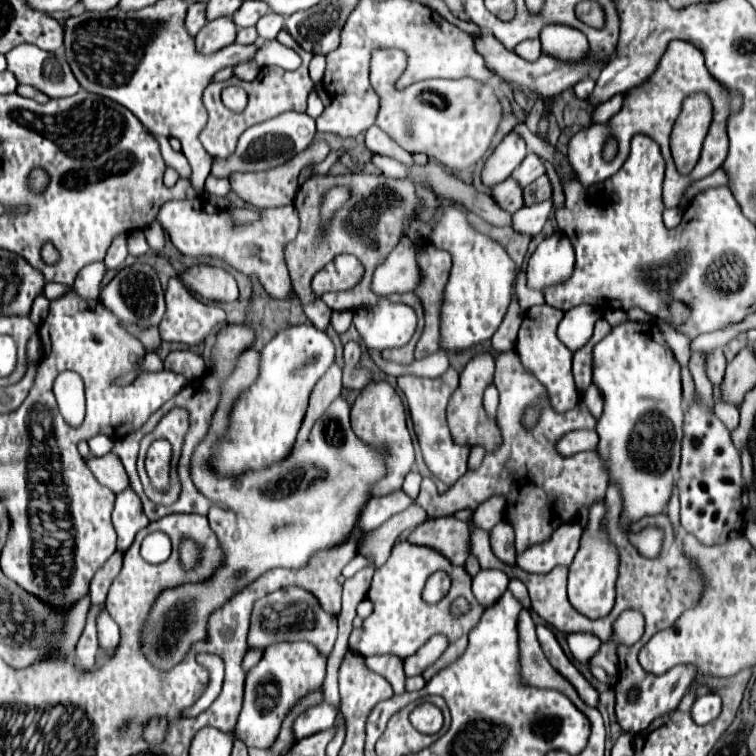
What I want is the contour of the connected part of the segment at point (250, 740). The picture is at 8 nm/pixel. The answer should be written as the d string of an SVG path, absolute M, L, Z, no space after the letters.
M307 641L275 643L265 649L257 667L253 667L245 681L245 701L237 723L237 737L247 747L271 749L277 741L283 719L291 713L299 699L319 689L325 679L327 661Z

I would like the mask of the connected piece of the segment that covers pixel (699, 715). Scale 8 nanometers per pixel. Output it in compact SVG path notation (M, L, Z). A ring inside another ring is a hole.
M703 695L693 701L691 719L697 725L707 725L709 721L717 719L719 713L721 713L721 697L719 695Z

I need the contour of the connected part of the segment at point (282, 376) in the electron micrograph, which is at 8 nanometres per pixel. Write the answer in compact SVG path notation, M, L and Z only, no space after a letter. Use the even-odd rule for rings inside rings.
M293 325L277 333L261 351L259 379L245 391L233 411L233 423L219 455L213 459L213 469L219 475L243 473L261 469L287 457L295 445L297 431L307 411L309 393L335 361L335 347L325 331L313 325Z

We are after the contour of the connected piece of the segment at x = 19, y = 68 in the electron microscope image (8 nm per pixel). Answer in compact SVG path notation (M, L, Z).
M19 45L19 47L11 49L7 53L7 69L15 75L17 83L31 85L31 87L43 91L51 99L69 97L81 89L75 75L71 73L71 67L69 67L63 53L49 53L49 51L43 51L35 45Z

